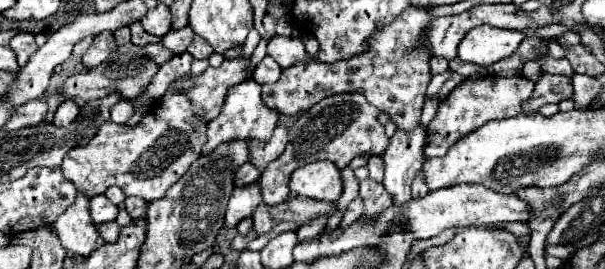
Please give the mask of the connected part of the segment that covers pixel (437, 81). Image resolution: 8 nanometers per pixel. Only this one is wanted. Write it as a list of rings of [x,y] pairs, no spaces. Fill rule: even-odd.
[[[444,71],[442,75],[434,75],[434,77],[432,77],[432,81],[430,81],[430,85],[428,85],[426,97],[428,97],[428,95],[434,95],[434,93],[438,93],[438,91],[442,89],[442,85],[444,85],[444,83],[446,83],[446,81],[448,81],[452,75],[454,75],[452,71]]]

